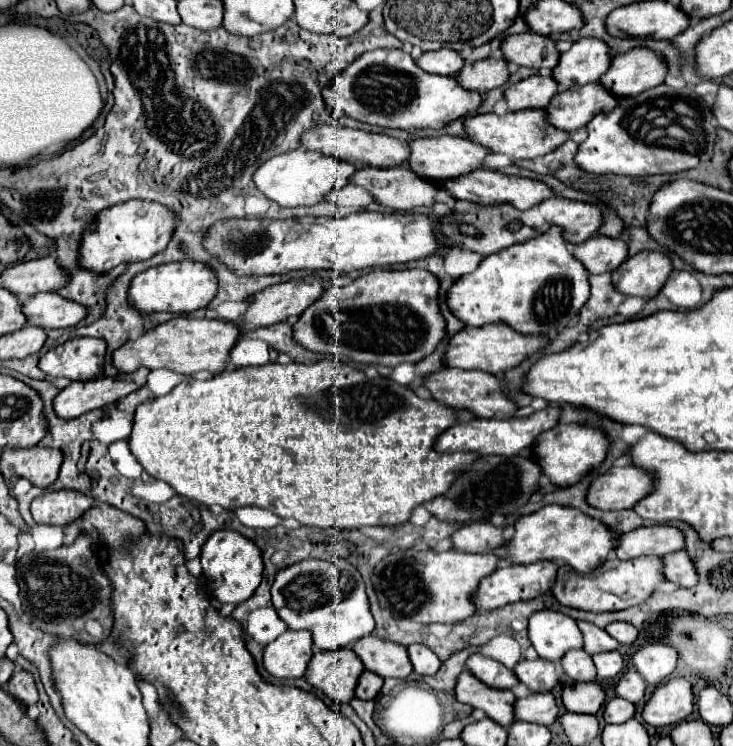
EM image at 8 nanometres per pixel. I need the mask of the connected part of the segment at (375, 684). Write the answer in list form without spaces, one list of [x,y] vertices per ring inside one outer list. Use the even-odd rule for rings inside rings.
[[[365,671],[359,677],[357,689],[355,689],[355,697],[357,699],[377,699],[379,693],[381,693],[381,687],[383,687],[383,679],[377,673]]]

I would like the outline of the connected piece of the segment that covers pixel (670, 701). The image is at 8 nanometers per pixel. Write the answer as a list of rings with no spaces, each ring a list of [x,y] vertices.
[[[673,677],[655,689],[643,707],[643,719],[653,727],[677,725],[691,715],[693,705],[695,695],[691,683],[683,677]]]

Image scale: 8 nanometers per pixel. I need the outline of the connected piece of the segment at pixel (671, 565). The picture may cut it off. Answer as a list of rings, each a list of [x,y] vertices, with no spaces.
[[[683,549],[669,553],[667,557],[663,557],[663,561],[665,561],[665,577],[669,581],[675,581],[683,587],[697,585],[699,573],[695,569],[695,563],[691,561],[691,557],[687,557],[687,553]]]

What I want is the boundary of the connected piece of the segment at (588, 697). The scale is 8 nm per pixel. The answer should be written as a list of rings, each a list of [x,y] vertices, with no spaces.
[[[573,683],[563,689],[563,705],[573,713],[597,715],[605,705],[605,689],[601,683]]]

